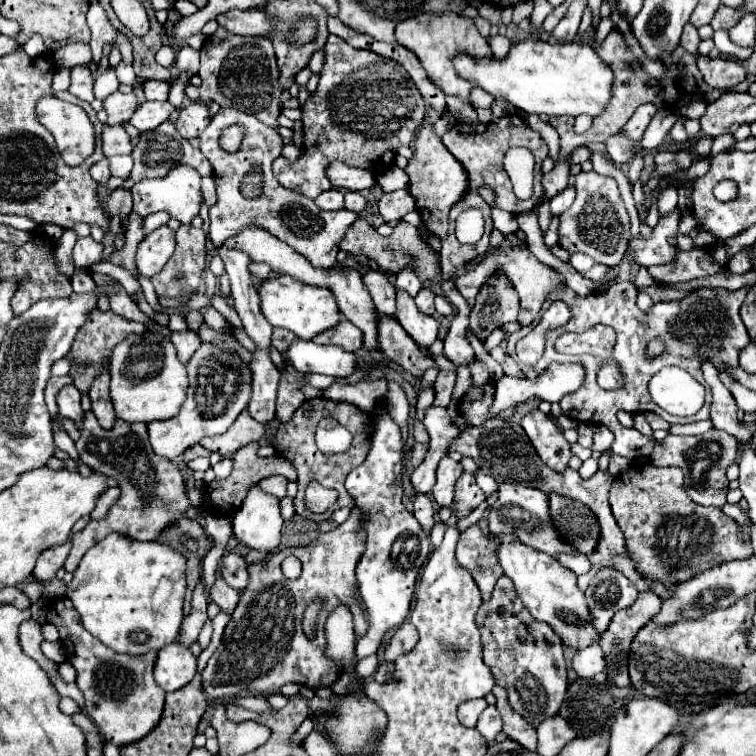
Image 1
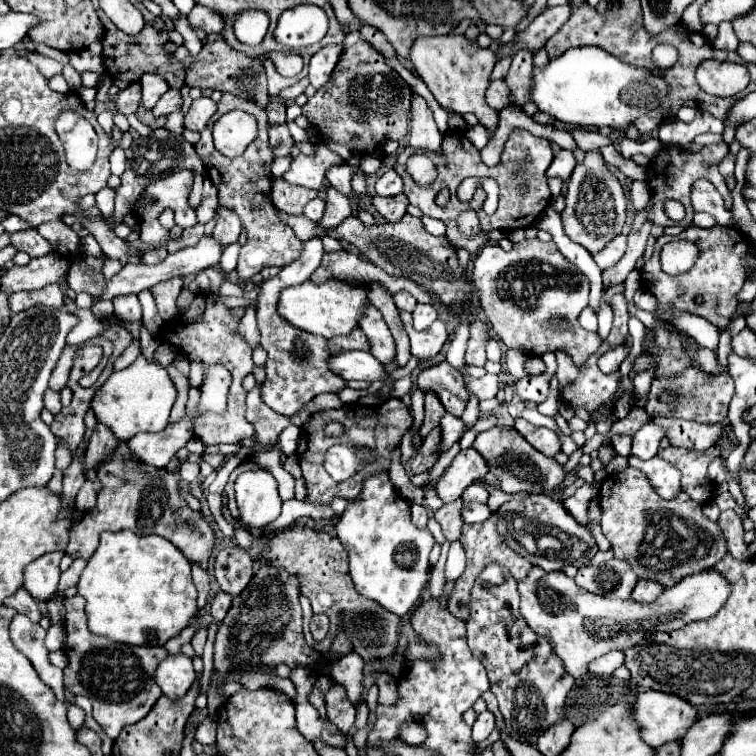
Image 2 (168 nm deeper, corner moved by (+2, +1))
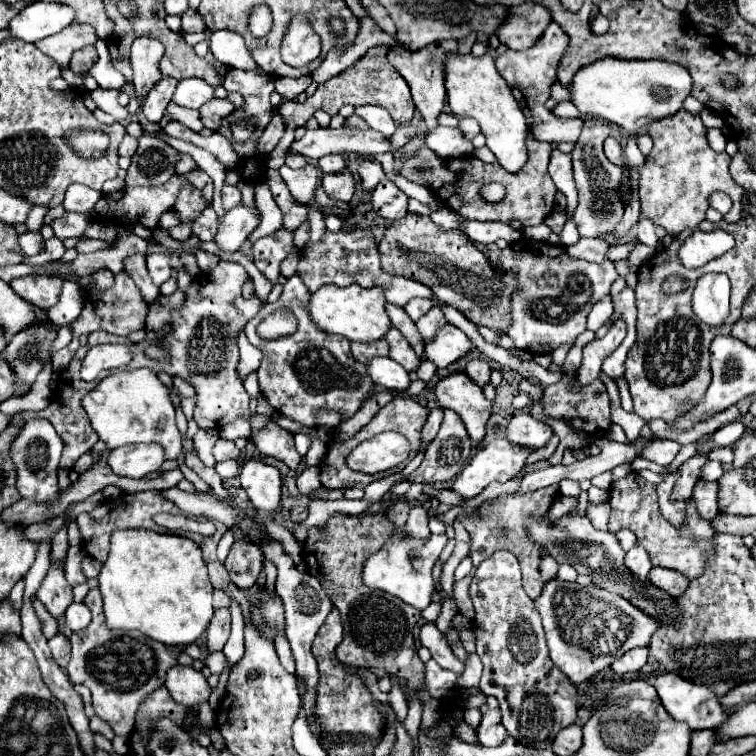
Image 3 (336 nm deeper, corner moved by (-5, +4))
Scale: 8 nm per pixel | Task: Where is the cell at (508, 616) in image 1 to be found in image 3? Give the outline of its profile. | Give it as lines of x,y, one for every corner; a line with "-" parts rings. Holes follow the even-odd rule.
498,550
474,572
470,598
476,608
476,654
484,664
480,692
492,694
502,712
502,724
524,746
550,748
556,734
576,722
576,688
560,674
548,656
540,614
524,594
520,564
508,550

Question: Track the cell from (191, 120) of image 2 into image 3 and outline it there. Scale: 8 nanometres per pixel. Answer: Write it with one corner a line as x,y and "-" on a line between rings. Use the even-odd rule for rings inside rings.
212,98
208,100
202,108
200,108
200,116
202,116
202,122
206,128
210,130
218,130
220,128
220,122
230,116
234,112
234,104
230,100
220,100
220,98

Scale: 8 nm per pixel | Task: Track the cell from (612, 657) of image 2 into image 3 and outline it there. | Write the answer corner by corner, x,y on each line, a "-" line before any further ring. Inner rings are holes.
634,648
634,650
626,652
624,656
616,658
616,662
612,664
612,668
614,668
618,674
638,672
646,662
648,662
648,648

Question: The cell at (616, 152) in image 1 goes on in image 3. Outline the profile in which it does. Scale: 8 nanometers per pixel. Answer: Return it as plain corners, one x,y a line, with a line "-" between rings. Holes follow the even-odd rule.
612,136
606,138
606,142
604,142
604,152
606,152
606,156
608,156
608,160
610,160
612,164
616,164
616,166
624,166
624,164
626,164
624,150
622,150
622,146
620,146
620,142
618,142
616,138
612,138

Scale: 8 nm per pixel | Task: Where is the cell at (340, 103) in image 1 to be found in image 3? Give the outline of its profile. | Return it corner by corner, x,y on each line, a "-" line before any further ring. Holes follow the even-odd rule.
376,46
376,48
370,48
356,64
352,64
350,68
346,68
344,72
340,72
338,76
334,76
334,78
330,78
328,82
324,82
324,84
320,84
318,86
318,90
304,102
304,104
300,104
300,102
296,100
286,101
284,104
280,104
276,110
280,112
280,116
284,118
284,124
286,124
286,132
284,132
284,136
280,139
275,149
266,157
266,166
268,169
278,170
285,162
285,153
290,148
292,142
295,140
294,131
295,128
300,128
300,126
304,126
306,122
308,122
308,118
316,112
316,110
324,110
324,112
328,112
328,114
338,114
338,110
344,106
344,104
352,104
352,106
368,106
368,104
374,104
374,106
382,106
382,108
386,108
386,110
390,110
390,116
392,116
392,120
398,124
398,126
404,126
404,124
408,124
410,120
412,120
412,116
414,116
414,102
412,102
412,98
410,98
410,90
408,90
408,84
404,82
404,78
398,74
398,70
386,60
386,48
382,48
382,46

